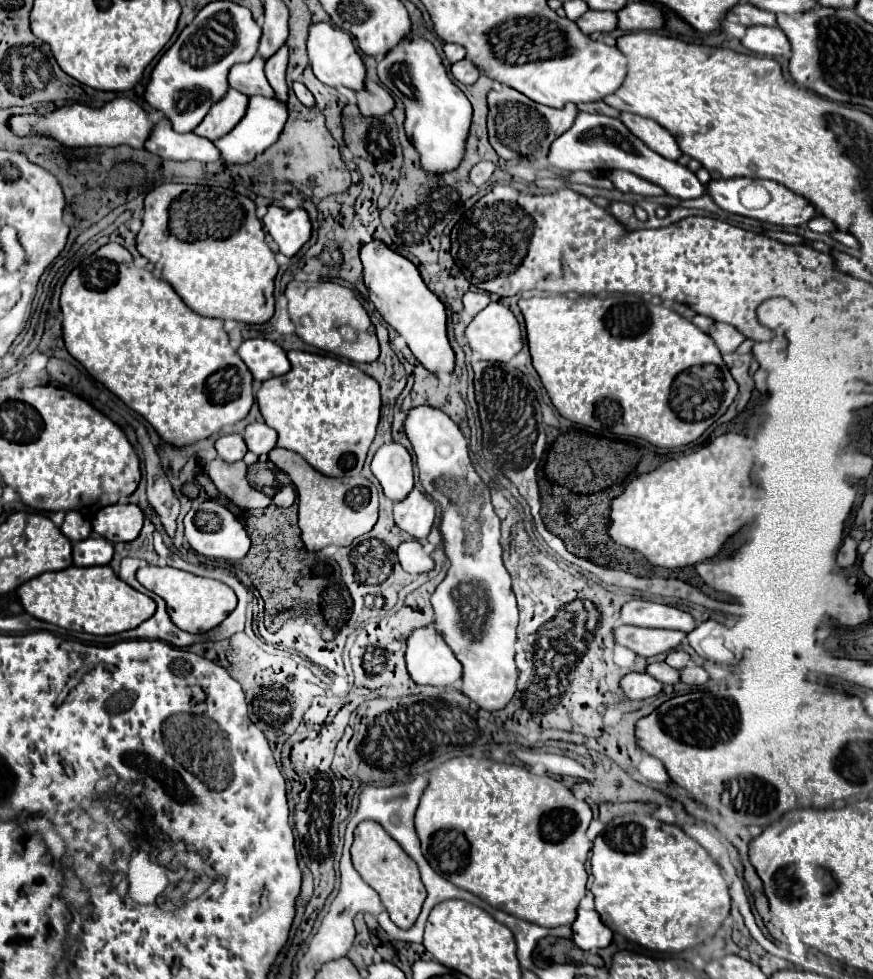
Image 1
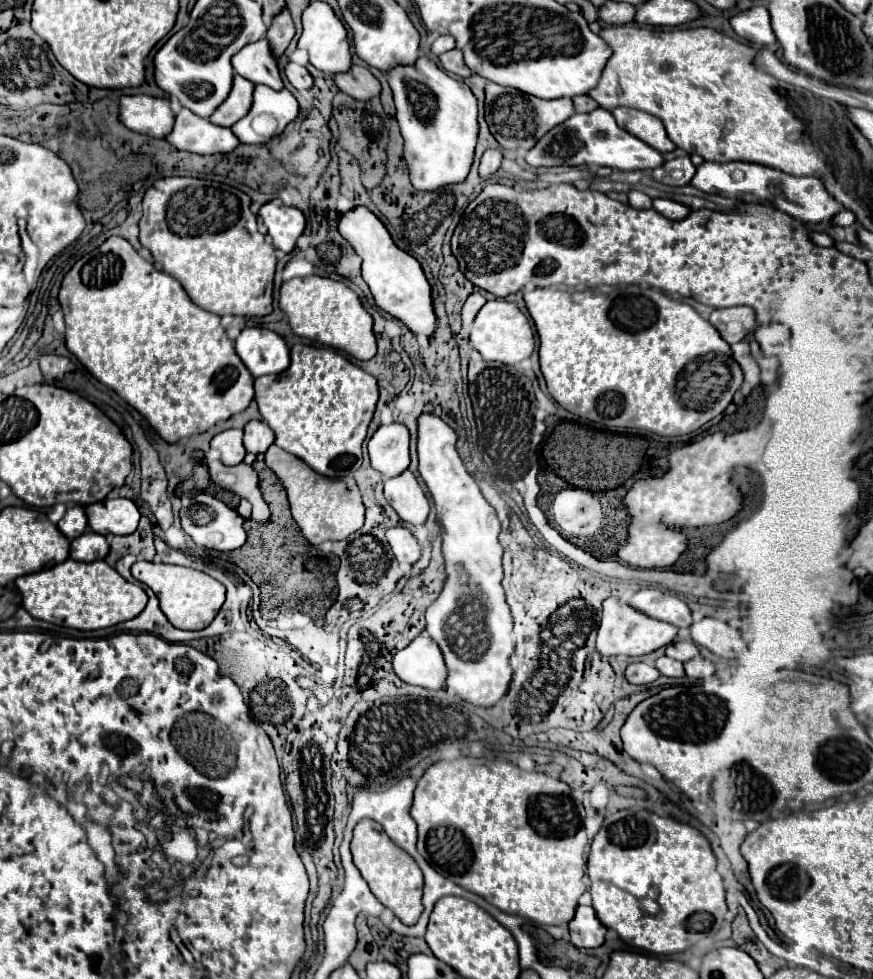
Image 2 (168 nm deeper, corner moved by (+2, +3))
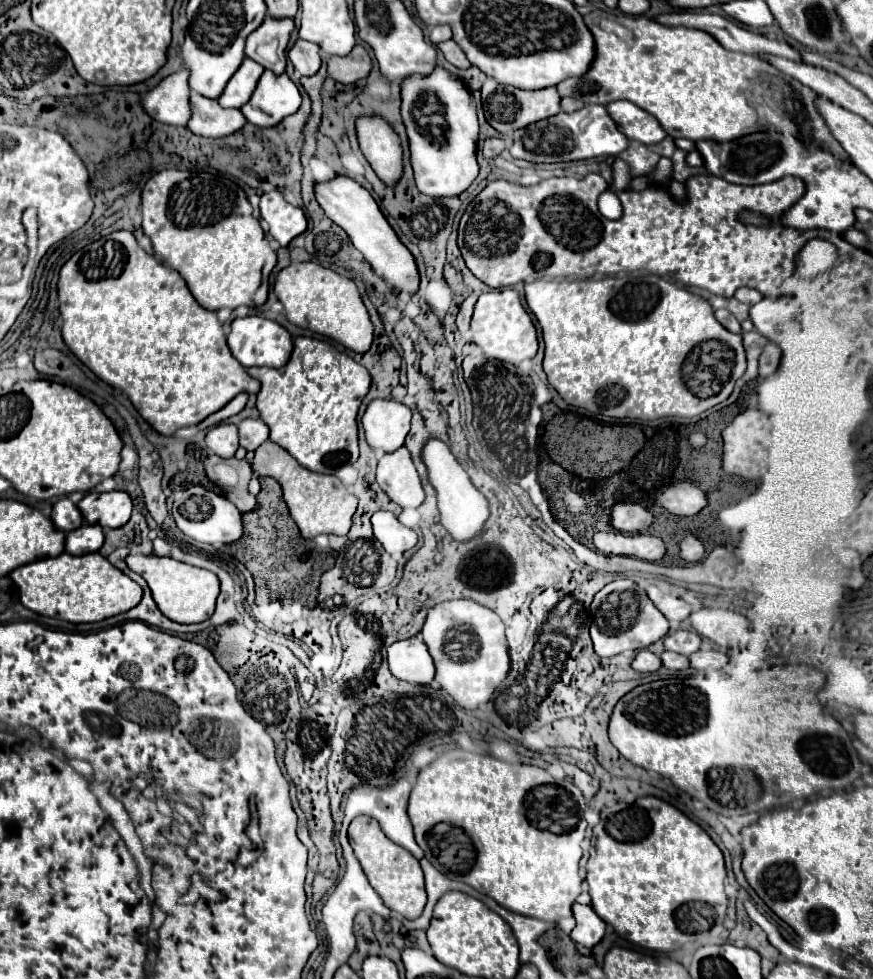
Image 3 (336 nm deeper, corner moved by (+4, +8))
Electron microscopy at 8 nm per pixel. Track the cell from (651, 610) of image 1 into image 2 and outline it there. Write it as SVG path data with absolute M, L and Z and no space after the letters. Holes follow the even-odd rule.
M644 587L638 593L634 593L628 601L632 607L638 611L644 611L646 615L672 623L676 627L690 627L692 625L692 615L688 605L672 593L664 593L656 587Z

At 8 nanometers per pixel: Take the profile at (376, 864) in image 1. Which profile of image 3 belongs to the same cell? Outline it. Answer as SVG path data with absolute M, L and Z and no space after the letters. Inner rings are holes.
M358 816L350 822L348 840L354 848L358 862L362 864L362 870L364 870L370 886L378 892L382 902L390 910L400 912L408 920L418 918L424 910L424 904L426 904L424 874L422 874L418 860L414 856L410 856L408 850L404 850L402 846L398 846L390 838L386 838L380 824L368 816Z

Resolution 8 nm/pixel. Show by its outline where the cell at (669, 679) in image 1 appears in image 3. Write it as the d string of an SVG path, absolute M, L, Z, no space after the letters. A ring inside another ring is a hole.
M662 652L660 660L668 670L686 670L690 666L688 658L682 654L676 654L676 652Z

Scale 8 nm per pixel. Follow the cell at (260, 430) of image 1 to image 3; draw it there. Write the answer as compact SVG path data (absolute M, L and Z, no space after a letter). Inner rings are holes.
M246 418L238 424L238 434L240 434L240 446L254 452L262 442L268 440L268 426L262 420Z

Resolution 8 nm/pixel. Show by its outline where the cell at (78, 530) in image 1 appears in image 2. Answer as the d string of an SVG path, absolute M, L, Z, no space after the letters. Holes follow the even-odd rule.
M72 505L66 509L64 517L58 521L58 529L68 537L68 539L76 539L80 537L86 529L88 529L88 519L86 513L80 505Z

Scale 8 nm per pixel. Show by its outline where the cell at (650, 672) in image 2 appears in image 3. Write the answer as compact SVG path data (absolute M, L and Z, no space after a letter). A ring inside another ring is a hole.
M640 650L632 662L632 668L636 672L656 672L660 666L662 666L660 658L650 650Z

